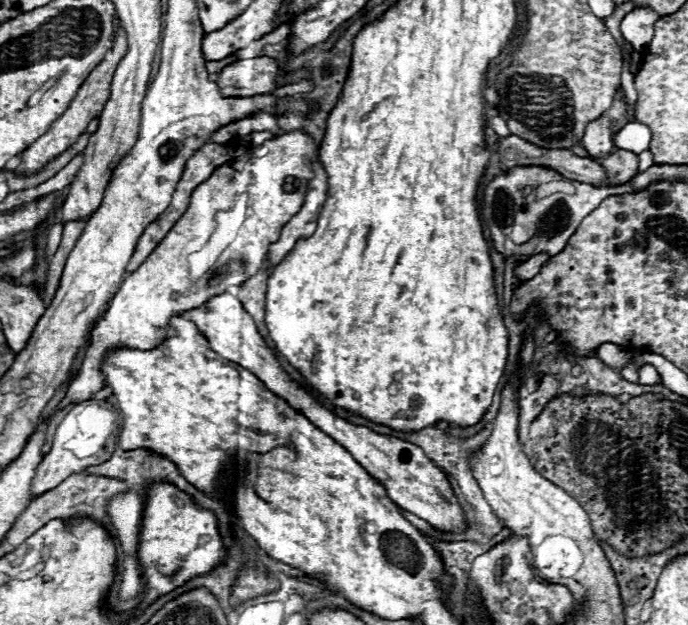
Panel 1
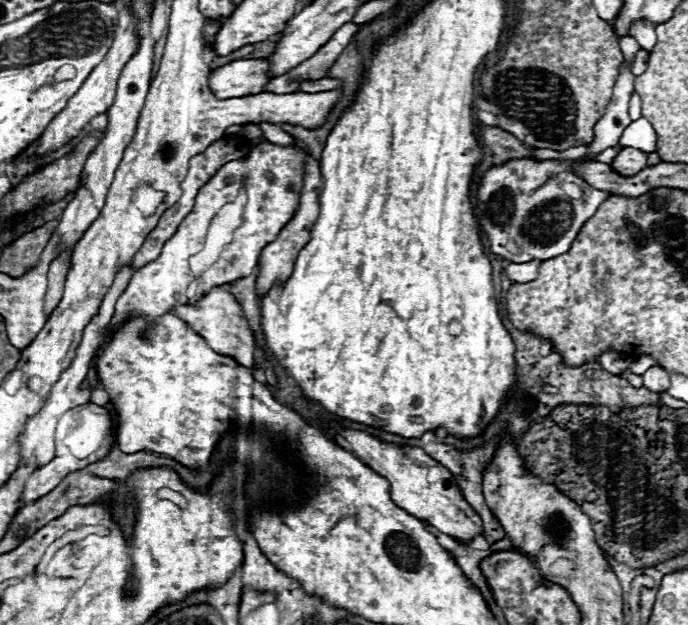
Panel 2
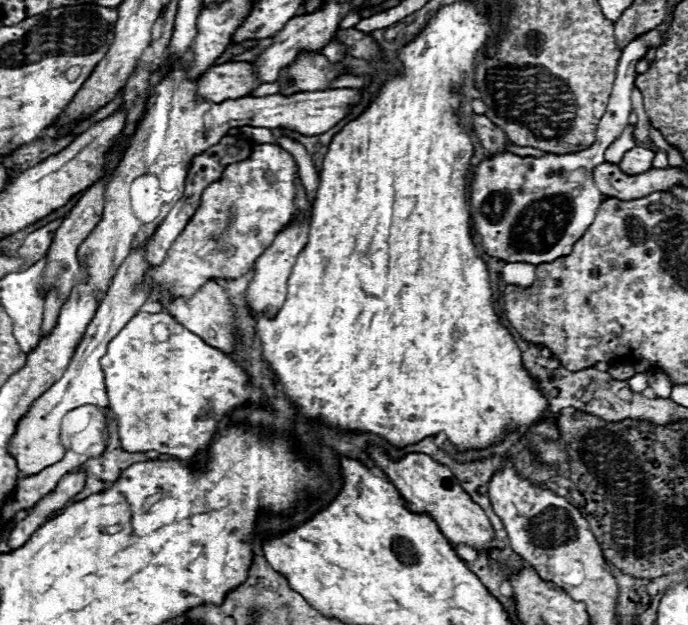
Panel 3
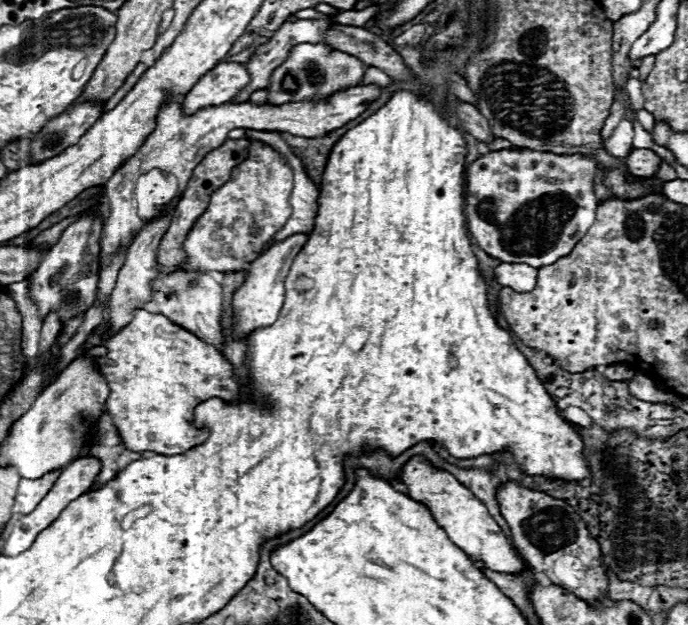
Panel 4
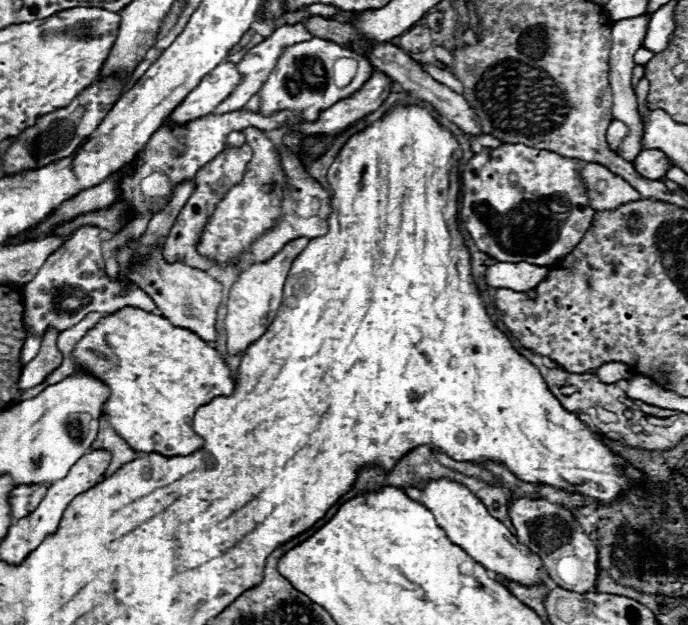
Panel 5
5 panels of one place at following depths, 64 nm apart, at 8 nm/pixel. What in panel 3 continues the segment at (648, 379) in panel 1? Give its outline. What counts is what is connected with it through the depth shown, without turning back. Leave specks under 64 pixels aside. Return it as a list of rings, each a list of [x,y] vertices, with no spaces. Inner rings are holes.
[[[650,372],[648,380],[650,380],[650,388],[654,390],[656,396],[660,396],[660,398],[668,398],[670,396],[672,382],[670,382],[670,378],[666,374],[662,374],[662,372]]]

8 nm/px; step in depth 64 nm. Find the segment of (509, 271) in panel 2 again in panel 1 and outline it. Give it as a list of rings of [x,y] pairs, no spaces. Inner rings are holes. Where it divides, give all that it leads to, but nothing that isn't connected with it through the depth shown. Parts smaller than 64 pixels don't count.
[[[532,256],[530,260],[526,260],[526,262],[514,268],[516,278],[520,278],[520,280],[530,280],[530,278],[534,278],[534,276],[540,272],[542,264],[544,264],[548,258],[550,258],[550,256]]]

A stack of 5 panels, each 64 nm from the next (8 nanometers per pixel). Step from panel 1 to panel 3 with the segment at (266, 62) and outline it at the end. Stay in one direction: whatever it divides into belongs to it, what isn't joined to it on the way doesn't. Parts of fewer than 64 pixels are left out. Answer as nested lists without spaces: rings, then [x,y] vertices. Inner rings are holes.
[[[226,62],[208,68],[198,82],[196,96],[216,104],[248,96],[258,88],[256,68],[250,62]]]

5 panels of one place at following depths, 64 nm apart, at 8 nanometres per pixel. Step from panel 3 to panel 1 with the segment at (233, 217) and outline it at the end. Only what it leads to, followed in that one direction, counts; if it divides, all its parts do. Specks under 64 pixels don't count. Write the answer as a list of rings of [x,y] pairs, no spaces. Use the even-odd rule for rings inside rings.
[[[302,132],[282,134],[278,138],[266,140],[264,146],[268,148],[268,154],[262,158],[248,158],[242,170],[233,170],[231,162],[227,162],[220,166],[208,180],[204,180],[194,190],[190,198],[190,206],[184,212],[184,216],[166,234],[166,240],[162,240],[156,252],[148,256],[146,264],[142,264],[138,270],[130,272],[124,278],[118,292],[110,300],[110,308],[106,310],[106,316],[98,322],[98,328],[94,328],[92,332],[92,344],[86,352],[80,374],[72,380],[66,400],[62,400],[62,408],[68,406],[70,402],[78,404],[78,402],[90,400],[92,394],[104,388],[104,376],[100,372],[100,364],[106,352],[118,346],[130,346],[130,348],[142,348],[142,350],[155,348],[164,338],[176,334],[174,328],[170,326],[172,316],[184,310],[196,308],[204,304],[206,300],[214,298],[218,292],[226,292],[230,286],[238,286],[256,274],[256,270],[262,266],[266,258],[266,248],[274,240],[278,240],[284,224],[302,208],[306,184],[314,176],[312,164],[318,160],[318,150],[312,136],[306,136]]]

